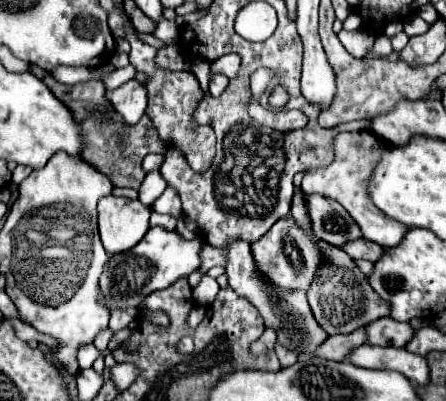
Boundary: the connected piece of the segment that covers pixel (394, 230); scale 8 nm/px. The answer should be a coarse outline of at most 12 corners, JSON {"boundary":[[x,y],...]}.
{"boundary":[[352,131],[336,159],[308,169],[304,193],[344,205],[364,239],[398,247],[410,227],[386,217],[366,185],[386,141]]}

